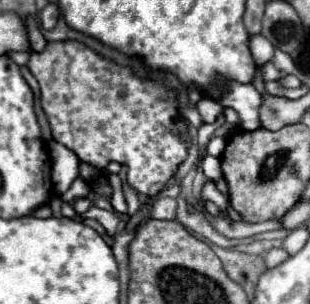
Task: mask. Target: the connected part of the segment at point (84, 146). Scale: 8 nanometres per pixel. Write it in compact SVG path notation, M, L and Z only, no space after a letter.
M78 41L48 43L42 53L30 53L28 69L40 83L42 109L48 115L52 137L72 149L82 163L106 169L110 161L128 165L128 183L146 197L156 197L164 183L176 173L178 165L188 155L188 143L182 139L186 123L178 117L176 91L158 81L142 81L128 67L102 59L92 49Z

